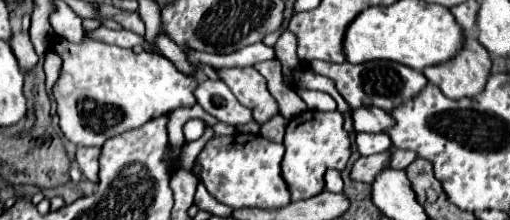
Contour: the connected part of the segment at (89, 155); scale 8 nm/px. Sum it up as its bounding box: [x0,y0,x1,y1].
[76,148,100,184]

